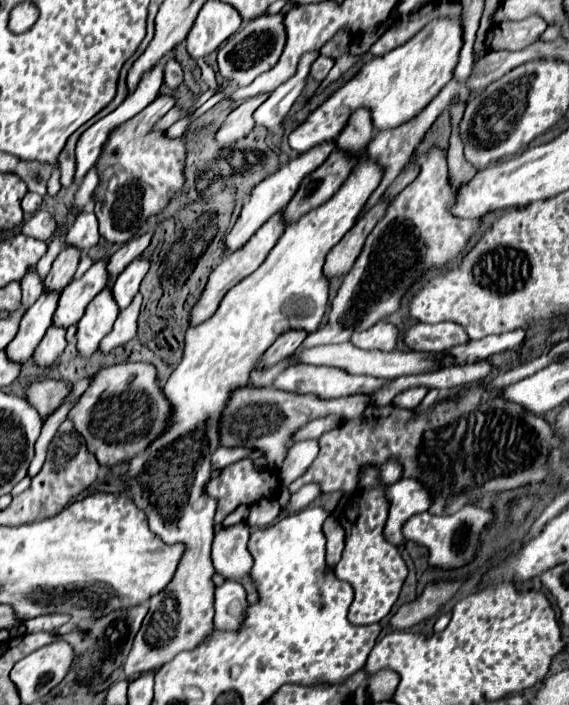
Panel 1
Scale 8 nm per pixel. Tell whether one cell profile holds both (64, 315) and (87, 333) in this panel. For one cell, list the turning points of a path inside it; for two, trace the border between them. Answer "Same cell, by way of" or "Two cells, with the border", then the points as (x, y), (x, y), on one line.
Two cells, with the border (77, 325), (83, 314), (85, 314), (89, 302), (103, 288), (109, 285)

